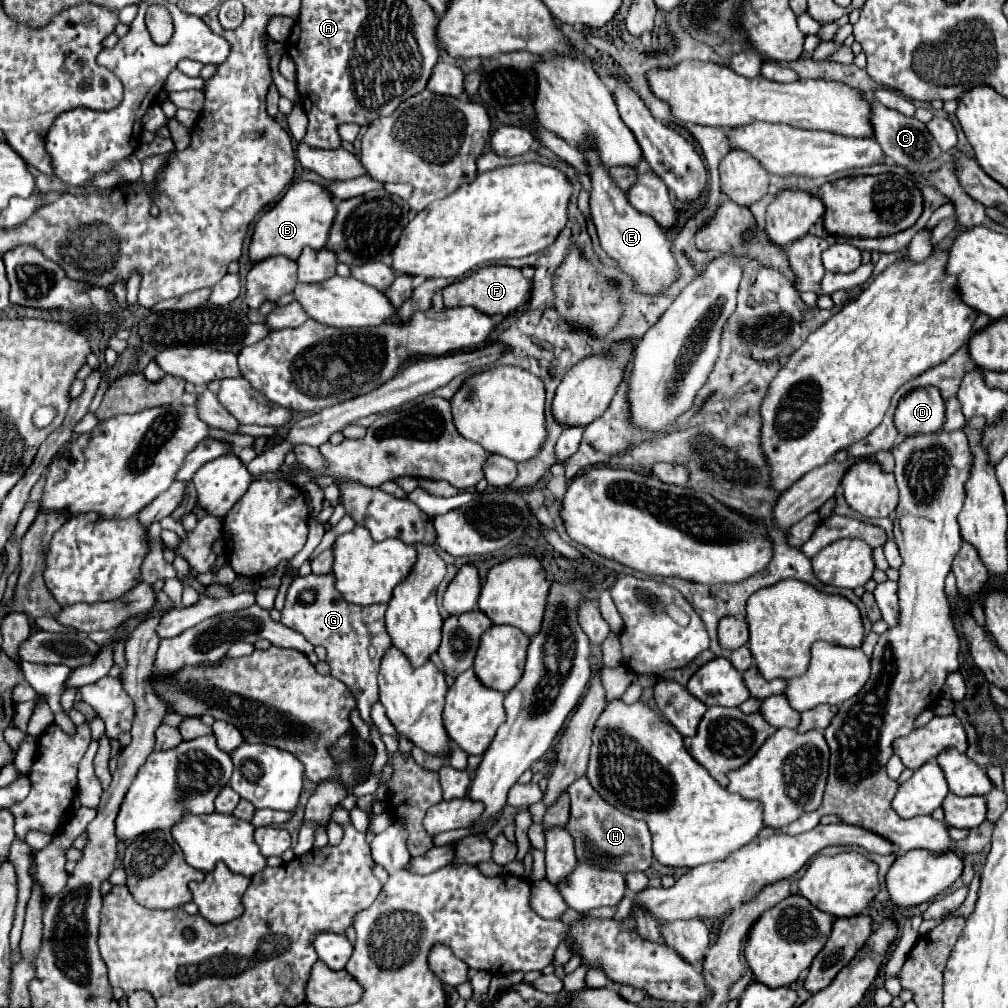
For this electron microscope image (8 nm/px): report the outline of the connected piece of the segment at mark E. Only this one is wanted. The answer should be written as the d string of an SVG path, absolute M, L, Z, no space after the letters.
M582 151L590 163L590 179L592 179L592 197L590 197L590 211L592 221L598 229L600 247L618 263L618 267L628 273L632 279L634 291L644 295L658 295L666 291L672 283L680 279L680 269L670 251L670 241L664 229L648 215L638 213L626 199L626 195L614 185L606 167L598 161L596 151Z

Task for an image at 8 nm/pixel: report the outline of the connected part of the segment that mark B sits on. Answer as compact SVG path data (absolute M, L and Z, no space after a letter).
M310 181L292 183L284 193L284 197L256 221L252 231L252 241L248 247L250 263L258 263L262 259L268 259L270 255L272 257L284 255L296 261L304 247L322 249L328 239L334 215L336 215L336 205L332 203L330 193L322 185Z

